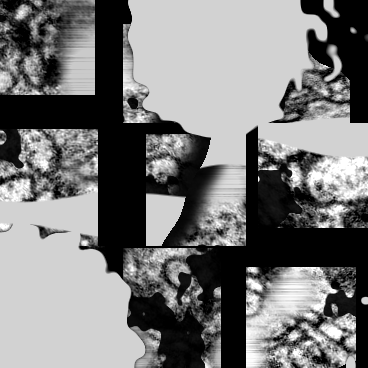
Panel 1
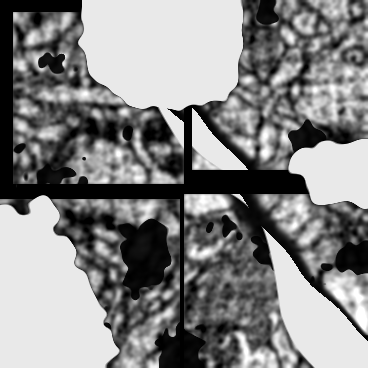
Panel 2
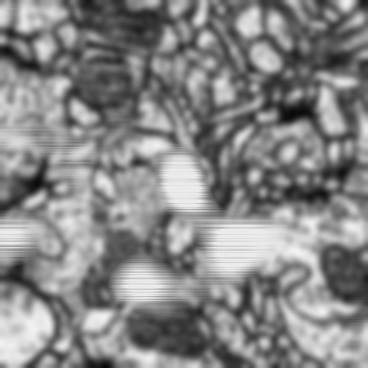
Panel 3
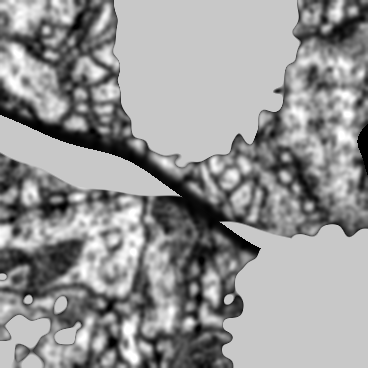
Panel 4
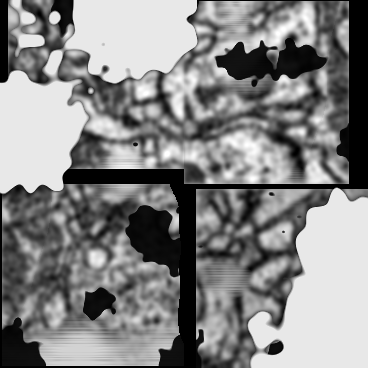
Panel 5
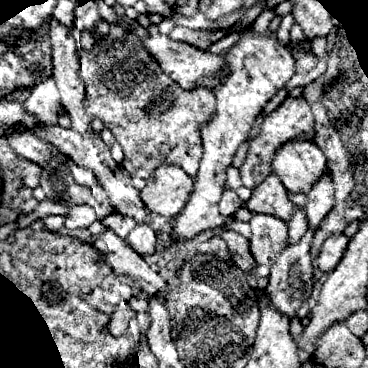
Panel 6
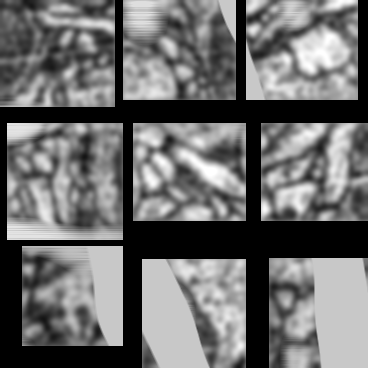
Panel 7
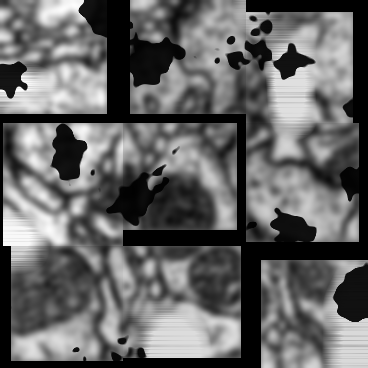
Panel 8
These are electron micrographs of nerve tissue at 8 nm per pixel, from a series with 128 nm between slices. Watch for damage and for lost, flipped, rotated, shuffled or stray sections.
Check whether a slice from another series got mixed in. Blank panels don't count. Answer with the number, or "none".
8

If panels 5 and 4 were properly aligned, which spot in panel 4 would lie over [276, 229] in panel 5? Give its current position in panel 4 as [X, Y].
[104, 51]

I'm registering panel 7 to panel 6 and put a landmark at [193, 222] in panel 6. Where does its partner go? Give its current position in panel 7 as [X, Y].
[323, 8]

